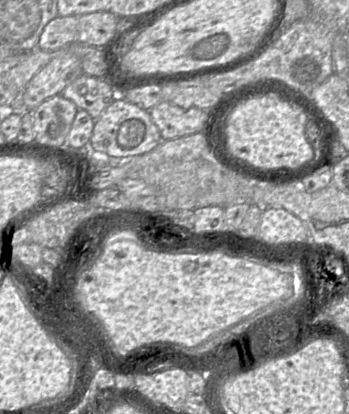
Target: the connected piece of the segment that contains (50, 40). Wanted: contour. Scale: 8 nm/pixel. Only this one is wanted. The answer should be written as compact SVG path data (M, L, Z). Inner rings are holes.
M57 16L49 21L41 33L38 49L52 51L77 41L77 16Z

